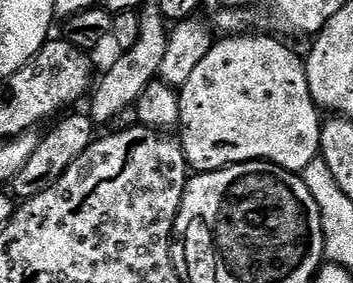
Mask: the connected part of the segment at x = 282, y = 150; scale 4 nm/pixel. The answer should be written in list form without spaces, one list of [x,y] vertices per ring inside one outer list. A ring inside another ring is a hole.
[[[244,34],[234,38],[219,38],[214,41],[209,50],[209,54],[205,54],[205,58],[201,58],[201,63],[193,69],[193,74],[189,74],[189,82],[185,82],[179,92],[179,105],[181,106],[181,114],[179,115],[179,128],[181,135],[181,143],[183,145],[183,153],[187,159],[188,169],[192,173],[216,172],[222,168],[228,168],[234,164],[244,164],[245,162],[253,162],[254,160],[264,160],[270,164],[275,164],[279,168],[284,168],[290,172],[298,172],[302,174],[309,162],[320,159],[319,143],[321,142],[321,130],[323,129],[323,120],[321,119],[321,109],[315,100],[309,94],[309,78],[307,77],[307,65],[291,48],[286,48],[279,39],[274,35],[271,36],[255,36],[256,34]]]

